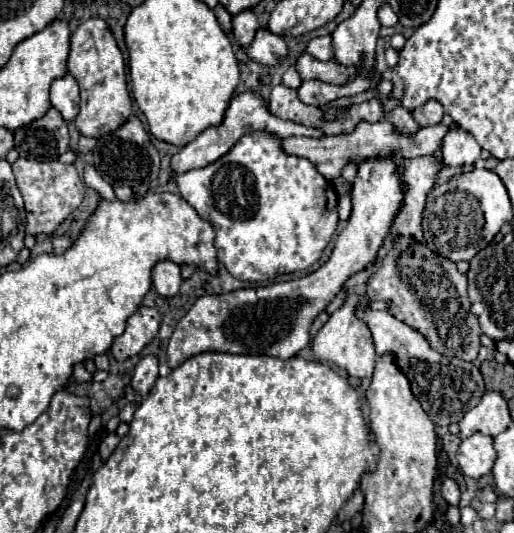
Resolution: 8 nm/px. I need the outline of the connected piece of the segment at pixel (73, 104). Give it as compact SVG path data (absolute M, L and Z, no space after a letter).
M70 73L52 81L50 103L62 113L64 119L72 121L76 117L78 105L80 105L80 95L78 95L78 83Z

